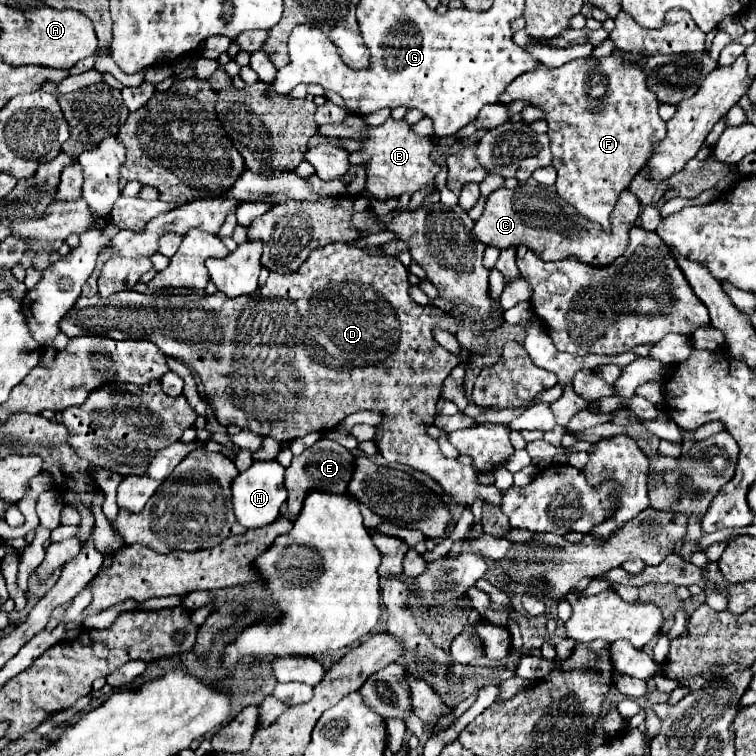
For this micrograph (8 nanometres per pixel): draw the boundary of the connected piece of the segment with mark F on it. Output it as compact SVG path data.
M620 56L580 58L580 60L572 60L572 62L568 62L568 64L560 66L560 68L554 68L554 70L550 70L550 68L546 68L546 66L540 66L540 68L534 70L534 72L526 72L526 74L518 76L512 84L506 86L504 94L500 94L500 102L502 102L502 104L508 104L514 101L515 98L532 100L532 104L536 104L538 108L542 108L542 110L546 112L550 150L552 150L552 156L554 156L552 166L554 166L556 172L558 172L558 180L556 180L556 190L558 190L558 194L560 194L568 204L572 204L584 218L594 220L594 222L602 224L604 228L608 228L608 226L610 226L610 212L612 212L612 208L614 208L620 192L622 192L622 190L632 182L632 178L642 170L644 162L648 160L648 156L650 156L650 152L652 152L654 142L658 142L658 140L662 140L662 138L666 136L666 122L658 116L658 100L656 100L656 94L652 94L652 92L648 90L648 86L646 86L646 74L642 72L642 68L636 66L636 64L632 64L632 62L626 60L626 58L620 58Z

